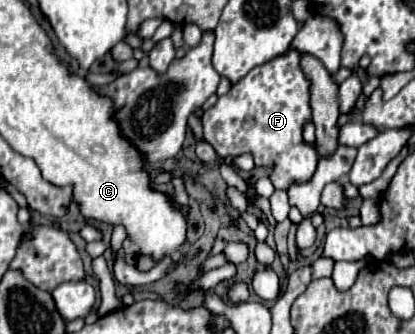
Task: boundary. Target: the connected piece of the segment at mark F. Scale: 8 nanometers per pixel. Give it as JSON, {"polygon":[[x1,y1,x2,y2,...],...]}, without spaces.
{"polygon":[[289,52,287,56,277,56,271,62,265,62,261,66,255,66,243,80,231,86,231,90,223,96,219,96,217,104,205,110,203,114,203,138,213,144,215,152,225,156,241,156,245,152,253,154,255,166,273,166,271,180,275,188,287,190,293,182,305,182,313,176,317,168,317,152,313,146,307,146,303,142,303,124,311,120,311,108,309,108,309,80,299,68,299,54]]}

